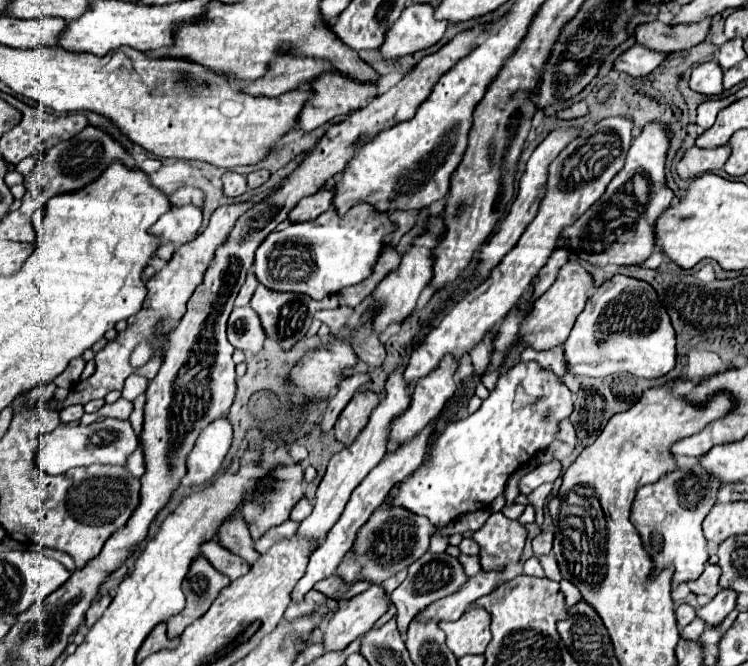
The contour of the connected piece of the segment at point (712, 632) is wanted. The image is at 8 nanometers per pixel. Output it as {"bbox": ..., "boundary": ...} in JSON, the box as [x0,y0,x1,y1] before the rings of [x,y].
{"bbox":[699,627,722,647],"boundary":[[[712,627],[705,629],[705,631],[701,634],[699,641],[703,647],[708,647],[710,645],[718,643],[721,638],[722,636],[719,631],[719,627]]]}

